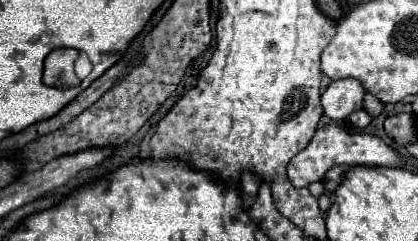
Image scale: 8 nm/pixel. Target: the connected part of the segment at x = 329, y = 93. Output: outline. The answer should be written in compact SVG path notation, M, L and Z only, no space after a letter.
M338 79L328 85L328 89L322 93L322 107L324 113L332 121L342 121L350 113L362 109L366 89L358 79Z

